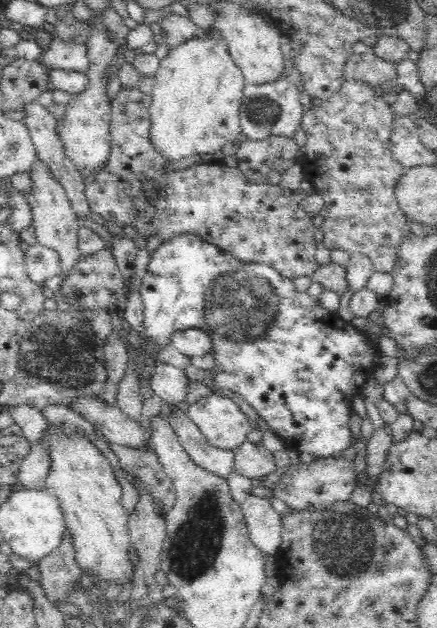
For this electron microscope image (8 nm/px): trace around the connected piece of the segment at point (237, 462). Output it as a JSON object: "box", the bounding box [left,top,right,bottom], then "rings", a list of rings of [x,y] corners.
{"box":[234,440,277,479],"rings":[[[247,440],[234,453],[234,472],[246,478],[260,479],[275,473],[277,465],[273,452],[267,450],[262,443]]]}

